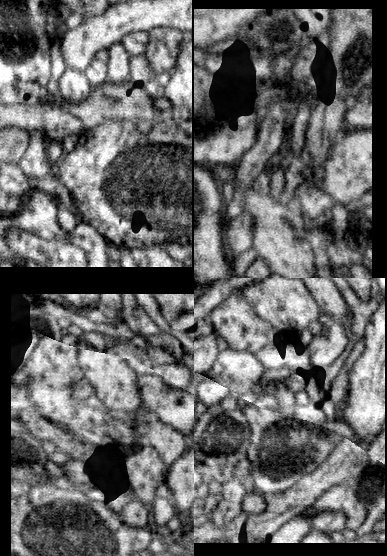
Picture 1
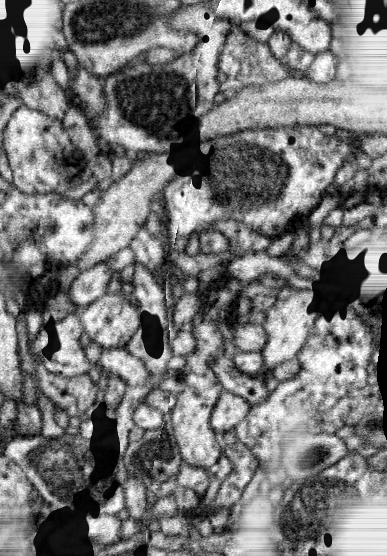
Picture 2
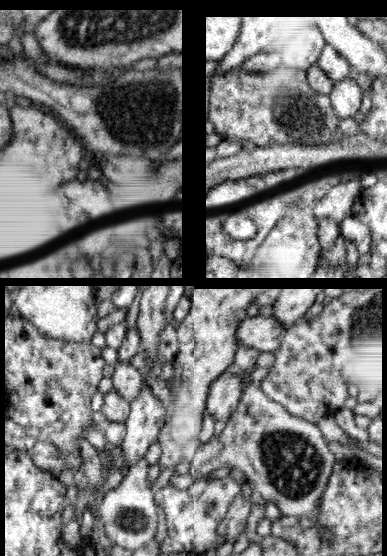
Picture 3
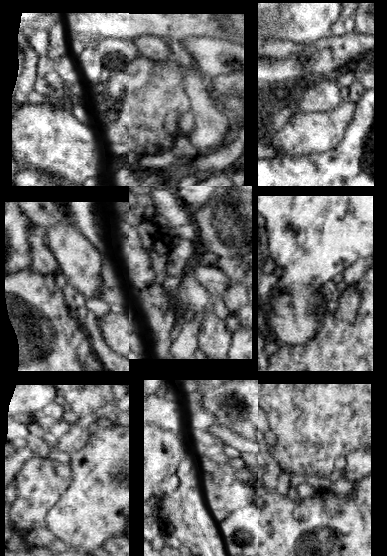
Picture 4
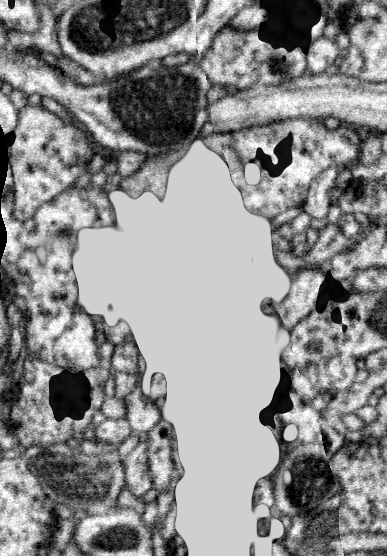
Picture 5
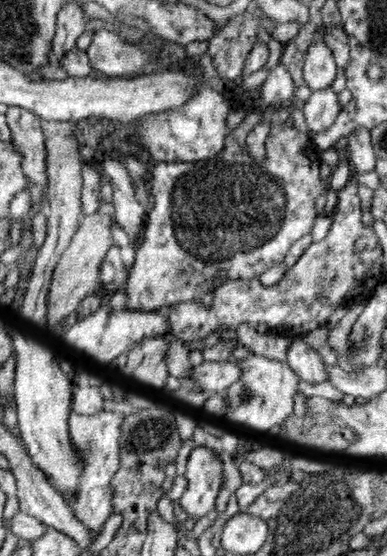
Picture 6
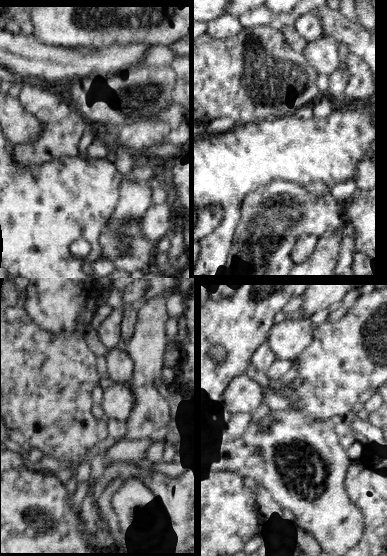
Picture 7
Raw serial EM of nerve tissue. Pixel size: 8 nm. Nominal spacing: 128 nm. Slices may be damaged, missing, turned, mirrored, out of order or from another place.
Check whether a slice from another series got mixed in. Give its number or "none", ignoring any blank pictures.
none

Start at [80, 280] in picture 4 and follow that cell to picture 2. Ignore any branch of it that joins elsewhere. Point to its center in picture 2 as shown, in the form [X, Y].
[289, 322]

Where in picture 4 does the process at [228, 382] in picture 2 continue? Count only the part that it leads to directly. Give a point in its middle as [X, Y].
[117, 468]

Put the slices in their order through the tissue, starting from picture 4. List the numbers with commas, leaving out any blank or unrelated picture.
4, 7, 3, 5, 2, 1, 6

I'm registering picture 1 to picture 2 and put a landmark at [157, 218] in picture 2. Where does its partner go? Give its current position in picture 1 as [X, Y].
[223, 222]

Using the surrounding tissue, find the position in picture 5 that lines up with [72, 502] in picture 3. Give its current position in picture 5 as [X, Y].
[74, 519]

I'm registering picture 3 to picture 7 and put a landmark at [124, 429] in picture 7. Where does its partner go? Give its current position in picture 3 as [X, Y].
[125, 432]

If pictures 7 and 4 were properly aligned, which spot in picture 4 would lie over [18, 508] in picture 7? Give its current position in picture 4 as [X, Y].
[339, 529]

